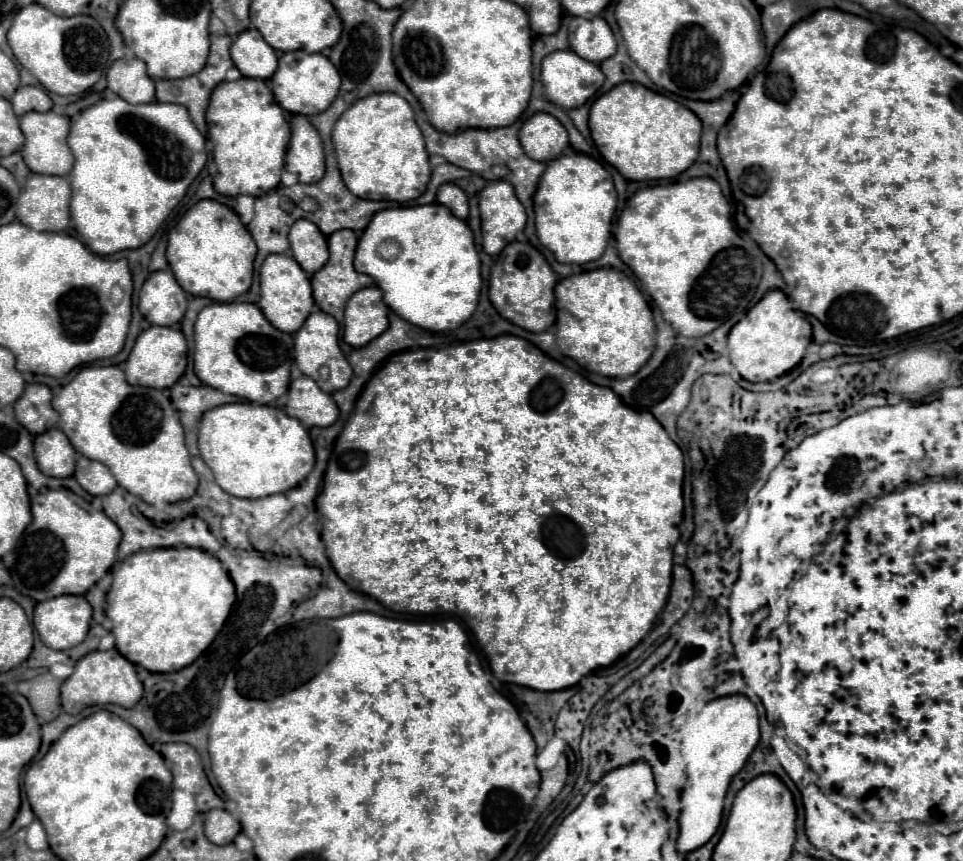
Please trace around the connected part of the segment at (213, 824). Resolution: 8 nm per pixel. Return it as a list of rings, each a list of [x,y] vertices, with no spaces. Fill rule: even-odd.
[[[211,809],[205,813],[205,835],[215,845],[233,843],[235,835],[241,831],[239,821],[225,809]]]

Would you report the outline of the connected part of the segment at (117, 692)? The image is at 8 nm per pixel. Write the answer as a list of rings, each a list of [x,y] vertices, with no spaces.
[[[117,649],[109,651],[91,651],[81,657],[75,665],[75,673],[65,679],[61,687],[61,703],[65,711],[79,713],[79,705],[105,705],[117,703],[125,709],[131,709],[143,697],[143,683],[137,677],[135,665],[127,661]]]

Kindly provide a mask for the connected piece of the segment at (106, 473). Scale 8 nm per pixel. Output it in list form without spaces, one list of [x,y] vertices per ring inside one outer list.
[[[79,457],[73,477],[89,495],[107,495],[117,487],[117,481],[111,475],[109,467],[87,457]]]

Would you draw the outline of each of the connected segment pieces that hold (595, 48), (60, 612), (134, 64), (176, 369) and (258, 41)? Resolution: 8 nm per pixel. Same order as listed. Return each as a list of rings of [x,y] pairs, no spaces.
[[[573,17],[569,23],[571,49],[591,63],[601,63],[615,55],[617,41],[605,19]]]
[[[61,595],[37,603],[33,627],[51,649],[71,649],[79,645],[91,623],[91,605],[83,595]]]
[[[137,57],[119,59],[107,71],[107,87],[127,103],[155,101],[155,83],[145,71],[145,63]]]
[[[153,325],[137,337],[125,361],[125,375],[127,375],[127,383],[153,387],[153,389],[167,389],[183,375],[185,365],[187,365],[187,341],[183,333],[173,327]]]
[[[247,29],[235,37],[231,57],[245,77],[269,79],[277,69],[277,53],[265,43],[257,29]]]

